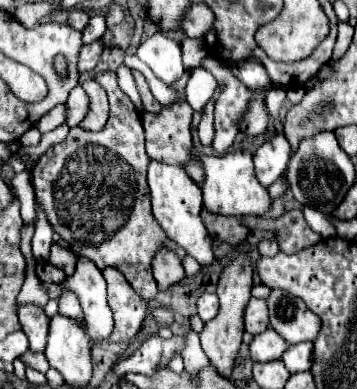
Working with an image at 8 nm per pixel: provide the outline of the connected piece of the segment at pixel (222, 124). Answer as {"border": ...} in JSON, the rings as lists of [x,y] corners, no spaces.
{"border":[[[204,56],[200,60],[200,66],[204,70],[208,70],[222,86],[220,96],[214,104],[212,148],[218,154],[224,154],[228,150],[228,146],[234,142],[234,136],[238,134],[238,122],[240,122],[242,114],[248,110],[252,96],[250,96],[248,88],[230,72],[230,68],[222,66],[214,56]]]}

